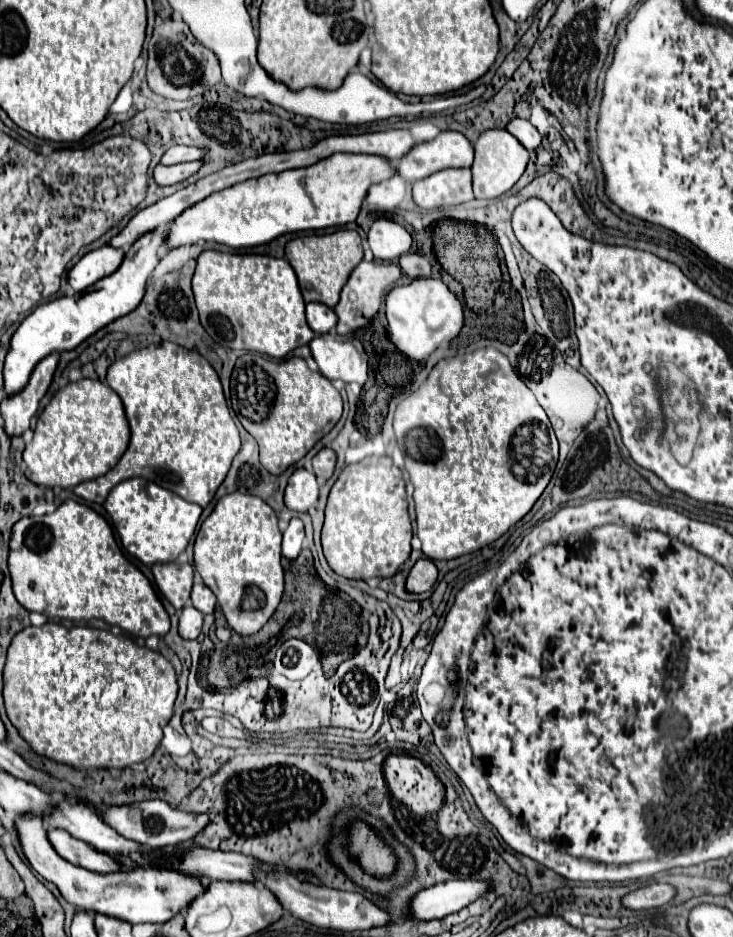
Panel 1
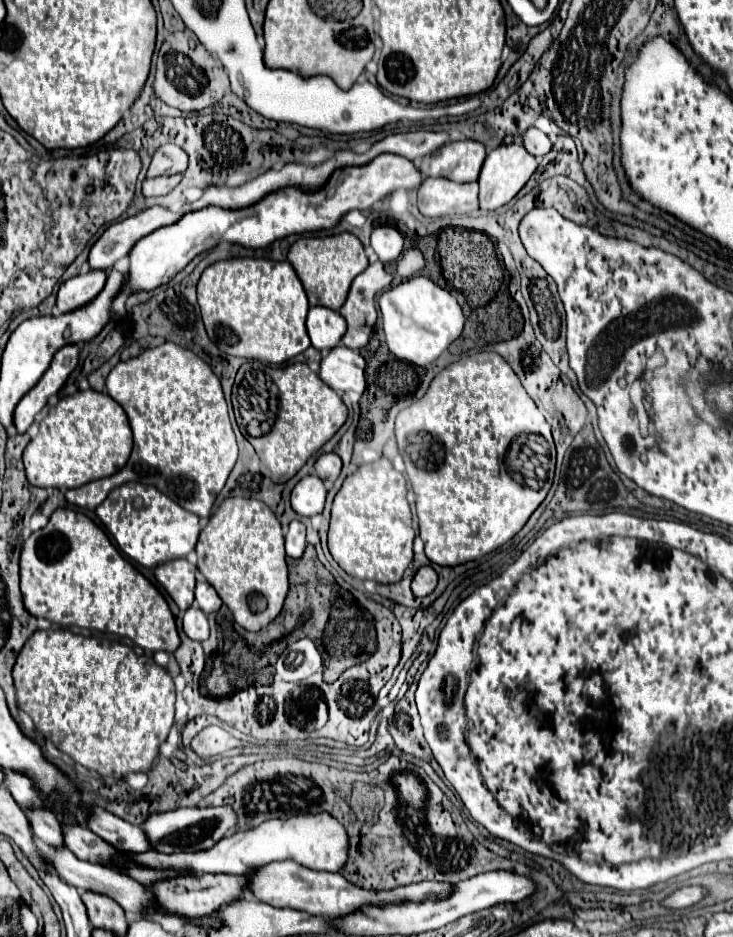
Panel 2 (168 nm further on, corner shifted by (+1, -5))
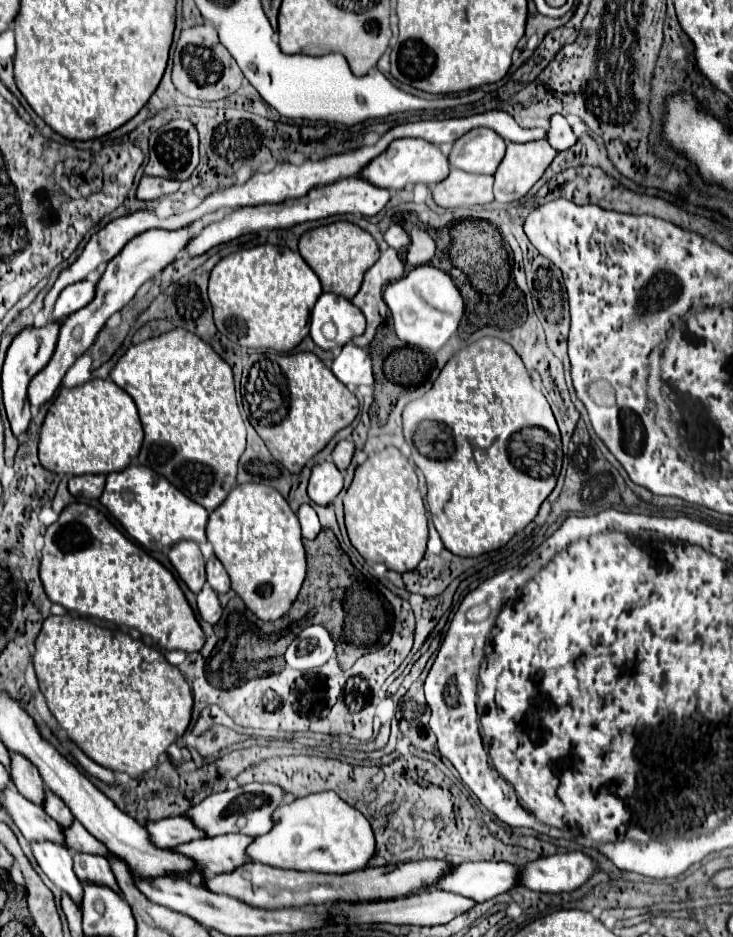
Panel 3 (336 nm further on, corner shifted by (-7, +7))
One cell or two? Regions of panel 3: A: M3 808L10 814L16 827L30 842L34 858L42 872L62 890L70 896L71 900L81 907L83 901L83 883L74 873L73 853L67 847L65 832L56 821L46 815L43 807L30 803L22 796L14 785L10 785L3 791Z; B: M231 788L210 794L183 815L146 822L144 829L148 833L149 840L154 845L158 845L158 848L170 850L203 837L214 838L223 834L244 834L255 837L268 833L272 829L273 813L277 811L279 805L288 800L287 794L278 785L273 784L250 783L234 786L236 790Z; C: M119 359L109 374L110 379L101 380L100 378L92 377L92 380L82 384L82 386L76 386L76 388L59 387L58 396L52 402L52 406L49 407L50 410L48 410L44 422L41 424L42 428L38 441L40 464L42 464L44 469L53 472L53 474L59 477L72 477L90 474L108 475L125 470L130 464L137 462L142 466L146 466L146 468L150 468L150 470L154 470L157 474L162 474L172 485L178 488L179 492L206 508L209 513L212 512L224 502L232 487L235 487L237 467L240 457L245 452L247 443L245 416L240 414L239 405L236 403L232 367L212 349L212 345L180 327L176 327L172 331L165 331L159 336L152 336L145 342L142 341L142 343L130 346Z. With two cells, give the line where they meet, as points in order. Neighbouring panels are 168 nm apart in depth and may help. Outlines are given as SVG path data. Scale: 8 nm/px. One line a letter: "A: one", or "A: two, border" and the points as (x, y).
A: two, border (31, 845), (35, 841), (51, 840), (67, 848)
B: two, border (182, 815), (186, 816), (205, 836)
C: two, border (110, 379), (130, 396), (138, 412), (143, 435), (136, 461)

